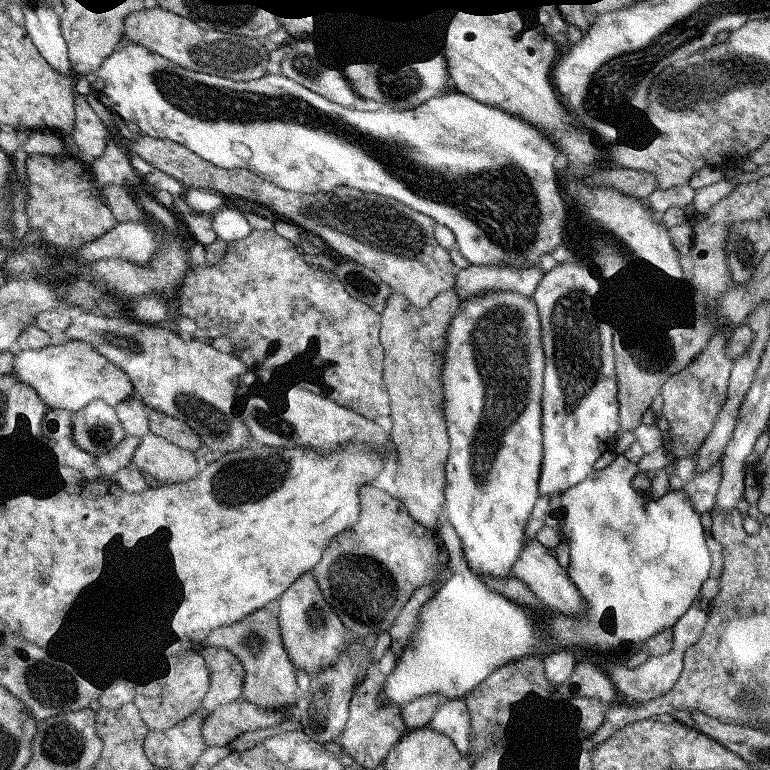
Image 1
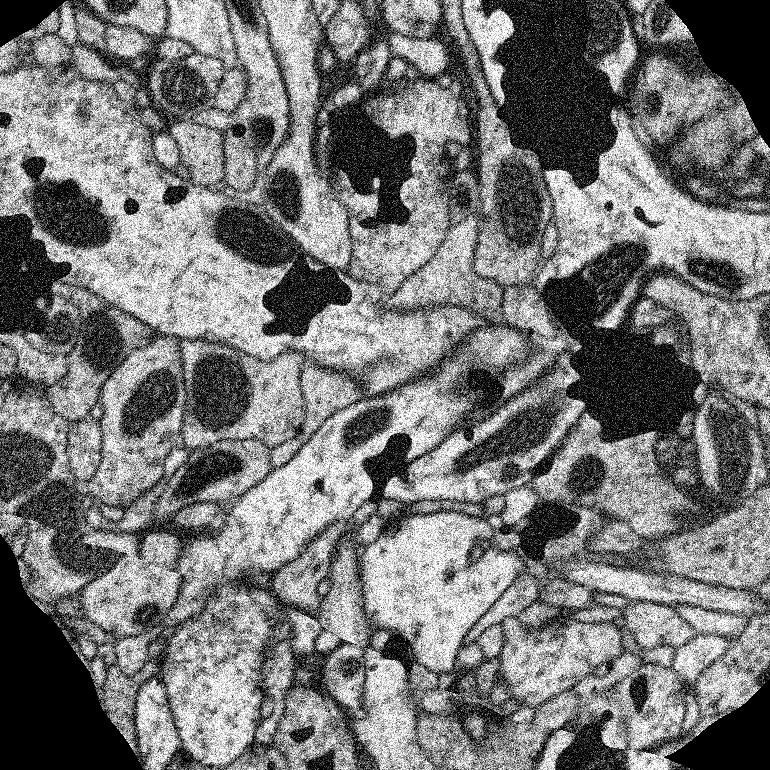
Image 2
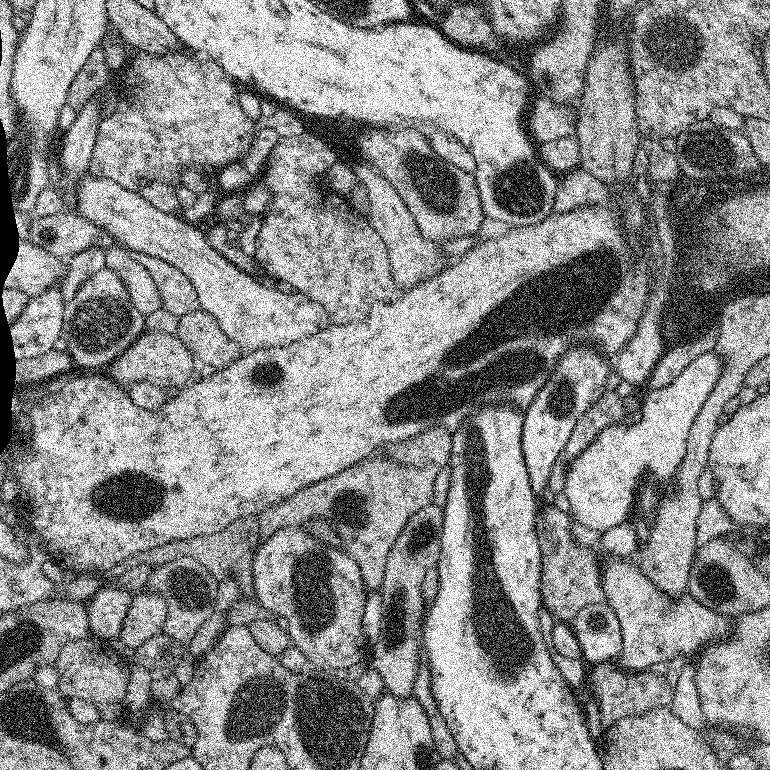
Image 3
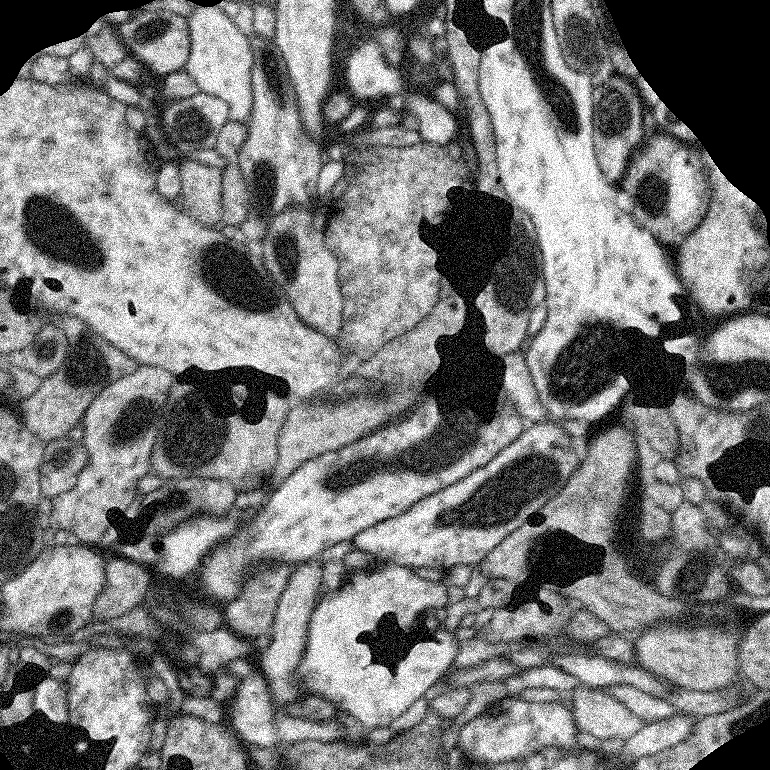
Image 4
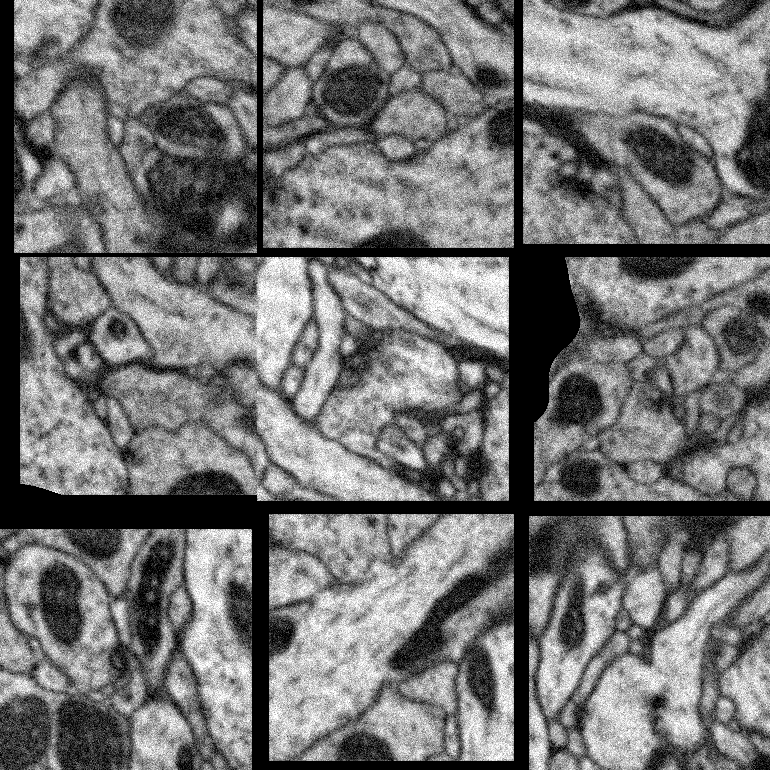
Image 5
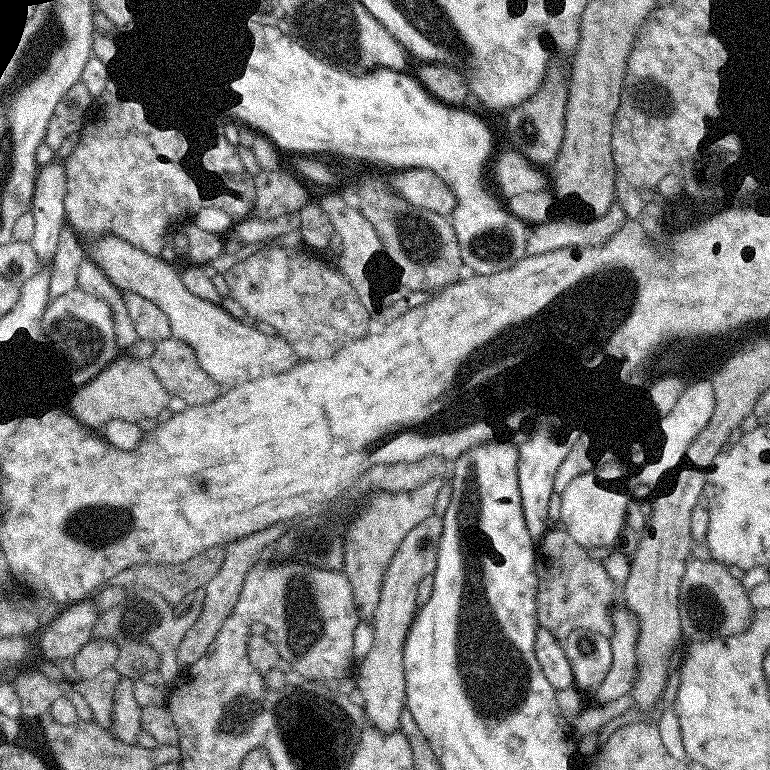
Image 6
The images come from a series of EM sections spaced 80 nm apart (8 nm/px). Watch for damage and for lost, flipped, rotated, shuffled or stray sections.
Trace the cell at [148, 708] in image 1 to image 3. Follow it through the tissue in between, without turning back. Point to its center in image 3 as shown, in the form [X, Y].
[147, 613]

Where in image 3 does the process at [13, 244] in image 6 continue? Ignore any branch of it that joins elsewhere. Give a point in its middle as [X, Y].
[192, 274]

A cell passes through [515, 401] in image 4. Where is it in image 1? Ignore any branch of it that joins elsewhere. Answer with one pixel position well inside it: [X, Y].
[471, 283]

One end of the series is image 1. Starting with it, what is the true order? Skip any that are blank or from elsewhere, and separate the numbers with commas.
1, 4, 2, 5, 3, 6

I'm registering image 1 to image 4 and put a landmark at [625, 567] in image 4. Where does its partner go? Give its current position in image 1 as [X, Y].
[703, 291]

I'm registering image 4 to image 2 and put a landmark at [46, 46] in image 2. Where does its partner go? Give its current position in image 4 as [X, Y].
[62, 68]

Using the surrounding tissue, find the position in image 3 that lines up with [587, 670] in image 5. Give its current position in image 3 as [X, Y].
[574, 426]

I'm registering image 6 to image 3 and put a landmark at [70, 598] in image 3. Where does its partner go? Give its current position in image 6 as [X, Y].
[29, 626]

